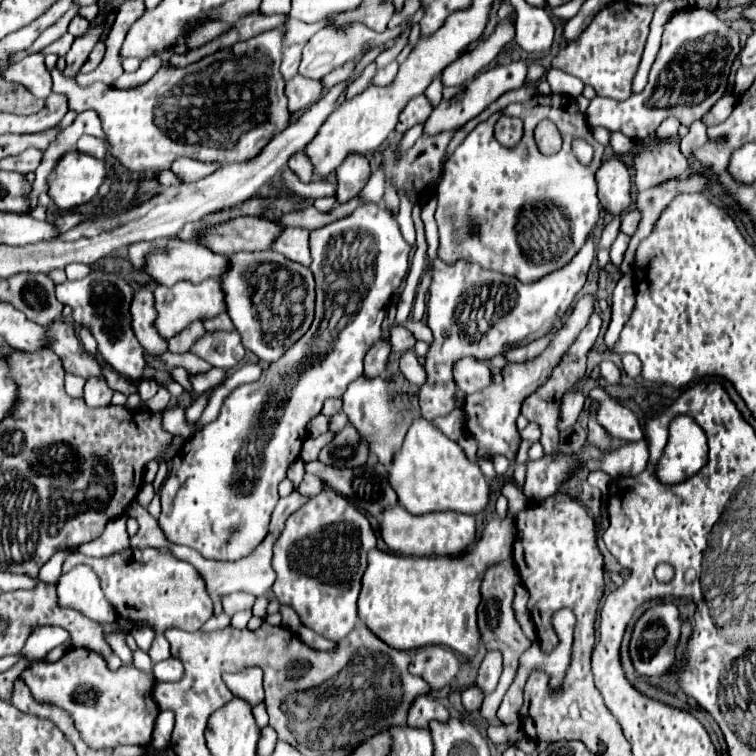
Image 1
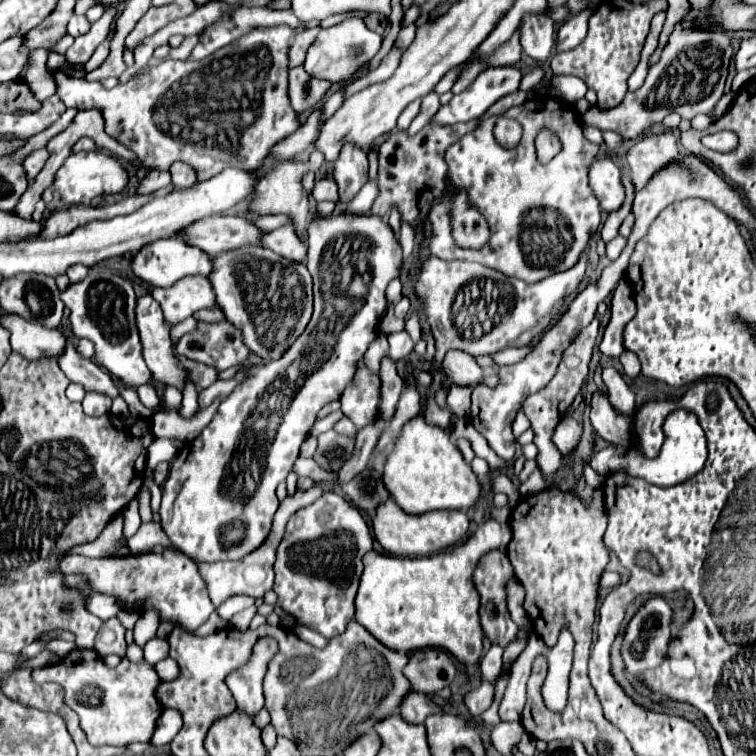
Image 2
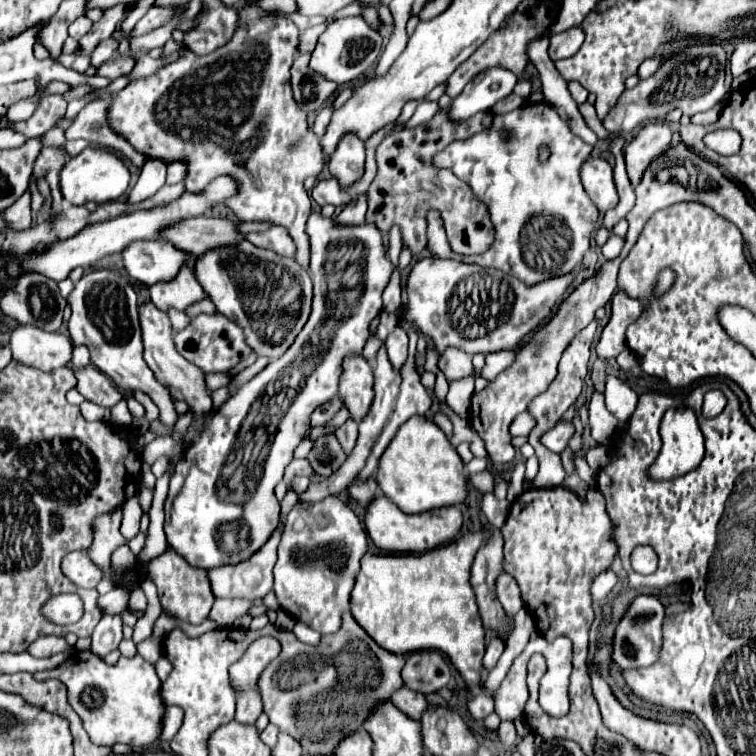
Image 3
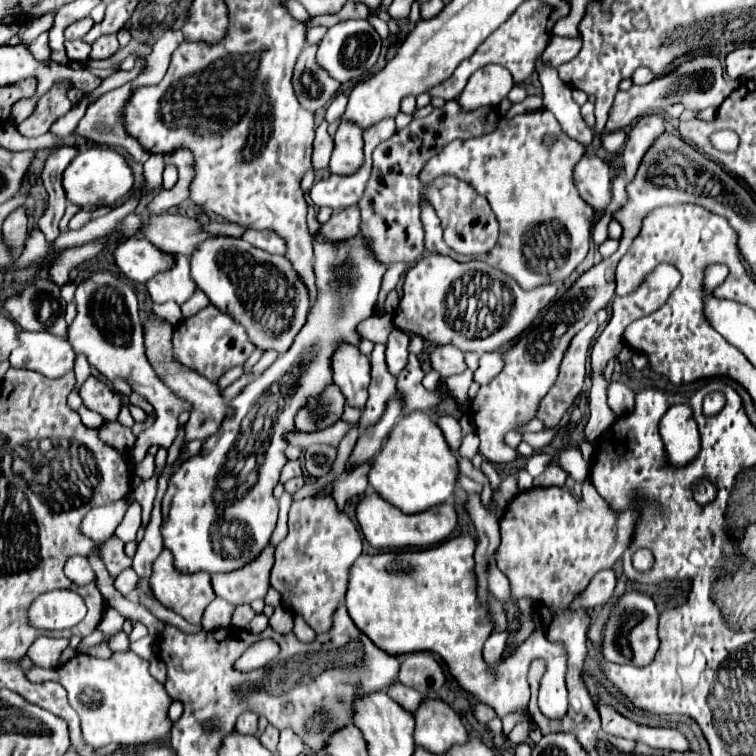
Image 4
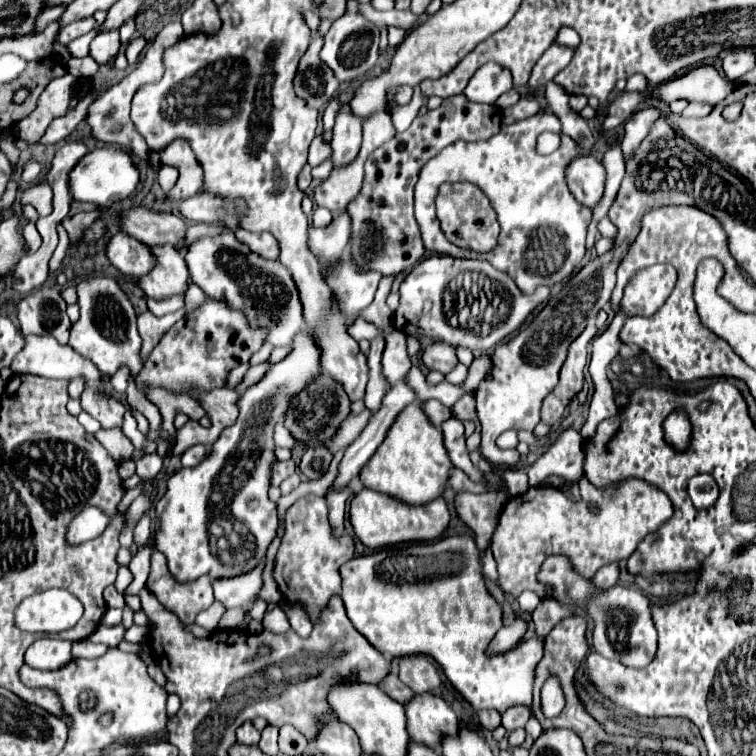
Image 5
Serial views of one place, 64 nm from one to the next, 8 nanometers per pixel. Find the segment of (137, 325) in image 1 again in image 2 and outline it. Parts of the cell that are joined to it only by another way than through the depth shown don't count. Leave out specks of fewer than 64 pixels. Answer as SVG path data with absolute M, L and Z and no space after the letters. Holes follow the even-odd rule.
M140 296L138 304L136 304L136 324L138 324L138 332L140 332L140 340L144 346L144 360L152 372L152 376L166 384L166 386L174 386L180 392L184 392L186 384L190 382L190 372L180 364L176 350L174 350L174 342L170 338L170 328L160 312L160 306L156 304L156 300L152 300L152 296Z

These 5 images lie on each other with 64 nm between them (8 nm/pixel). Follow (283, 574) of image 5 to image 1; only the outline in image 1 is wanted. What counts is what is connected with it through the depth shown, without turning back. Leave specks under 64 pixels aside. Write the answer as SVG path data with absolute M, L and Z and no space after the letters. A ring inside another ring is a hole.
M324 490L318 496L310 498L310 502L302 510L294 512L286 520L286 528L274 544L272 568L276 572L276 582L272 590L278 596L280 604L290 606L300 616L304 626L312 628L328 640L338 642L356 626L356 598L360 592L360 580L366 570L366 554L374 546L376 534L368 518L362 512L358 512L342 494L334 490Z

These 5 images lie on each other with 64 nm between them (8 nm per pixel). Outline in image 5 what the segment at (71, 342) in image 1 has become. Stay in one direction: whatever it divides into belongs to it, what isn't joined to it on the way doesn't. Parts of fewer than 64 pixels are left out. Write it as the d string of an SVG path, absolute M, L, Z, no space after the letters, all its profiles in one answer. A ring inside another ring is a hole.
M88 388L82 392L82 410L88 412L92 418L96 418L104 430L122 426L122 416L126 408L118 400L96 400L96 392L88 392Z

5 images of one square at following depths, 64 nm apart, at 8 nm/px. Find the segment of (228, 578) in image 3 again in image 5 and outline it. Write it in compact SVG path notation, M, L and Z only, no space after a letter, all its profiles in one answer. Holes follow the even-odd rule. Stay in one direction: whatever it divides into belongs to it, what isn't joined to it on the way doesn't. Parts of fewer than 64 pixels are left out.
M264 562L248 574L228 578L228 580L214 580L214 596L226 608L248 608L262 588L262 568Z

